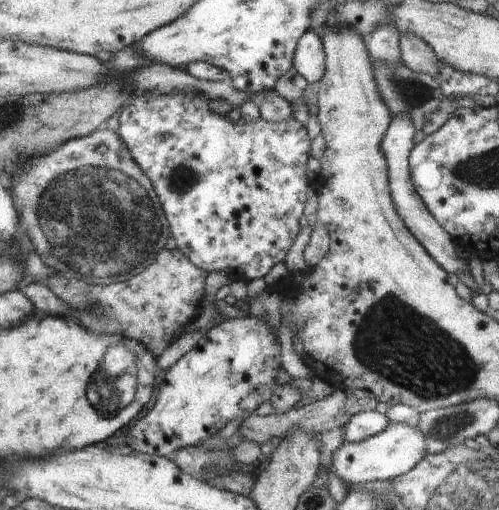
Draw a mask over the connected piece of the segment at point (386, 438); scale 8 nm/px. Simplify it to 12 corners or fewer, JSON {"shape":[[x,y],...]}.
{"shape":[[389,422],[330,465],[349,489],[393,480],[426,456],[418,426]]}

